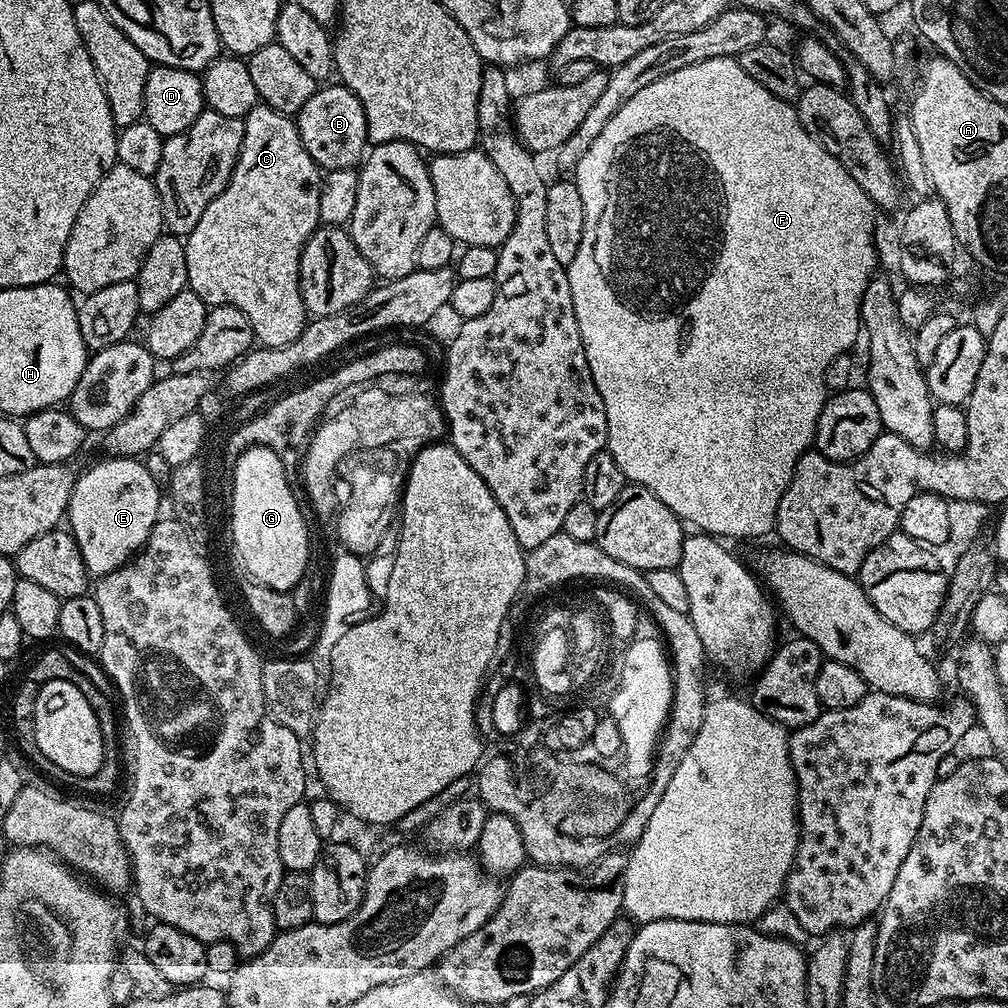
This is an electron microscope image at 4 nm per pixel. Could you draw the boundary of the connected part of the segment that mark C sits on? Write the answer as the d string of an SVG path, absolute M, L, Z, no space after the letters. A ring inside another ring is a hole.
M260 102L257 103L255 108L249 110L247 116L243 117L243 121L244 137L242 138L242 150L238 154L238 162L230 174L230 182L224 187L222 194L218 194L218 198L214 198L214 202L210 202L210 206L206 206L206 211L203 212L202 218L198 218L198 226L194 226L192 233L184 240L188 288L194 294L198 294L198 298L202 298L202 302L206 305L225 304L226 306L238 306L238 310L242 310L242 314L246 314L246 318L250 318L253 337L263 347L281 348L290 342L294 342L298 338L298 334L302 334L305 324L310 319L308 311L304 309L304 303L302 302L300 259L302 258L302 250L306 246L306 242L315 234L317 228L321 227L320 215L318 214L318 198L320 197L322 170L314 162L314 158L310 158L310 154L306 154L306 146L302 146L302 138L298 134L295 119L291 115L274 110L268 107L267 104Z

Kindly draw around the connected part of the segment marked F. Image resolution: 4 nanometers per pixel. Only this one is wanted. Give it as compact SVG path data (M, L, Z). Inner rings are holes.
M723 56L723 57L722 57L722 58L706 58L706 62L694 62L694 66L686 66L686 67L685 67L685 68L683 68L683 69L682 69L682 70L674 70L674 74L666 74L666 78L658 78L658 82L650 82L650 86L646 86L646 87L645 87L645 88L644 88L644 89L643 89L643 90L638 90L638 94L634 94L634 98L630 98L630 102L626 102L626 106L622 106L622 110L618 110L618 114L614 114L614 118L610 118L610 122L606 122L606 126L602 126L602 134L598 134L598 138L594 138L594 146L590 146L590 150L586 150L586 154L582 154L582 162L578 162L578 166L577 166L577 167L576 167L576 169L574 169L574 182L575 182L575 184L576 184L576 185L577 185L577 186L578 186L578 194L582 194L582 206L583 206L583 207L584 207L584 209L586 209L586 226L582 226L582 243L581 243L581 244L580 244L580 245L578 245L578 254L574 254L574 262L570 262L570 263L569 263L569 264L567 264L567 265L566 265L566 267L567 267L567 269L568 269L568 281L569 281L569 282L570 282L570 294L571 294L571 295L572 295L572 297L573 297L573 298L574 298L574 314L575 314L575 315L576 315L576 317L577 317L577 318L578 318L578 334L579 334L579 335L580 335L580 337L581 337L581 338L582 338L582 346L583 346L583 347L584 347L584 349L585 349L585 350L586 350L586 362L587 362L587 363L588 363L588 365L589 365L589 366L590 366L590 374L591 374L591 375L592 375L592 377L593 377L593 378L594 378L594 386L598 386L598 394L602 394L602 406L603 406L603 407L604 407L604 409L605 409L605 410L606 410L606 426L607 426L607 427L608 427L608 442L607 442L607 445L606 445L606 451L608 451L608 453L610 453L610 455L611 455L611 456L612 456L612 457L613 457L613 458L614 458L614 462L618 462L618 466L622 466L622 474L623 474L623 475L624 475L624 478L625 478L625 481L628 481L628 482L631 482L631 483L634 483L634 484L641 484L641 485L642 485L642 486L646 486L646 490L650 490L650 491L651 491L651 492L653 492L653 493L654 493L654 495L655 495L655 496L656 496L656 497L658 497L658 498L659 498L659 500L661 500L661 501L662 501L662 502L666 502L666 506L667 506L667 507L668 507L668 509L670 509L670 511L672 511L672 513L674 513L674 514L675 514L675 515L676 515L676 517L677 517L677 518L678 518L678 519L680 519L680 520L681 520L681 521L682 521L682 522L683 522L683 523L684 523L684 524L685 524L685 525L688 525L688 526L691 526L691 524L693 524L693 526L694 526L694 527L696 527L696 528L693 528L693 529L696 529L696 530L699 530L699 531L700 531L700 532L701 532L701 533L704 533L704 534L707 534L707 535L710 535L710 536L714 536L714 537L717 537L717 538L725 538L725 537L724 537L724 536L733 536L733 538L734 538L734 539L736 539L736 540L752 540L752 539L754 539L754 538L755 538L755 536L764 536L764 535L766 535L766 534L767 534L767 532L769 532L769 533L771 533L771 532L772 532L772 531L773 531L773 529L775 529L775 527L776 527L776 511L777 511L777 510L778 510L778 502L782 502L782 494L786 494L786 486L790 486L790 478L791 478L791 477L792 477L792 475L793 475L793 474L794 474L794 466L795 466L795 465L796 465L796 463L797 463L797 462L798 462L798 458L799 458L799 457L800 457L800 456L801 456L801 454L802 454L802 453L803 453L803 452L807 452L807 451L809 451L809 449L811 449L811 448L812 448L812 447L813 447L813 444L814 444L814 441L815 441L815 438L816 438L816 427L817 427L817 426L818 426L818 418L819 418L819 417L820 417L820 415L821 415L821 414L822 414L822 410L823 410L823 409L824 409L824 402L825 402L825 399L826 399L826 387L825 387L825 385L824 385L824 375L825 375L825 374L826 374L826 372L827 372L827 368L828 368L828 367L829 367L829 366L830 366L830 364L831 364L831 363L832 363L832 362L834 362L834 360L835 360L835 359L836 359L836 358L838 358L838 357L839 357L839 356L842 356L842 355L845 355L845 353L847 353L847 352L848 352L848 351L849 351L849 349L848 349L848 347L850 347L850 346L851 346L851 344L852 344L852 343L854 343L854 342L855 342L855 340L856 340L856 339L858 339L858 338L859 338L859 339L861 339L861 336L862 336L862 325L861 325L861 322L860 322L860 303L861 303L861 302L862 302L862 294L863 294L863 293L864 293L864 291L865 291L865 290L866 290L866 286L867 286L867 285L868 285L868 283L869 283L869 282L871 282L871 280L872 280L872 279L874 279L874 273L875 273L875 272L872 272L872 271L874 271L874 270L875 270L875 268L876 268L876 240L875 240L875 238L874 238L874 237L872 237L872 235L874 235L874 234L875 234L875 232L876 232L876 224L875 224L875 222L874 222L874 221L872 221L872 212L873 212L873 213L874 213L874 205L873 205L873 202L872 202L872 199L870 199L870 197L868 197L868 196L867 196L867 194L865 194L865 193L864 193L864 191L863 191L863 190L862 190L862 186L858 186L858 182L854 182L854 178L850 178L850 174L846 174L846 170L845 170L845 169L844 169L844 168L843 168L843 167L842 167L842 165L840 165L840 164L839 164L839 163L838 163L838 161L837 161L837 160L836 160L836 159L835 159L835 158L834 158L834 157L833 157L833 156L832 156L832 155L831 155L831 154L829 154L829 153L828 153L828 152L827 152L827 150L826 150L826 149L824 149L824 147L822 147L822 145L820 145L820 143L819 143L819 142L817 142L817 140L816 140L816 139L814 139L814 137L812 137L812 135L811 135L811 134L810 134L810 133L809 133L809 132L808 132L808 131L806 131L806 130L805 130L805 128L804 128L804 127L803 127L803 126L802 126L802 122L801 122L801 121L800 121L800 119L799 119L799 118L798 118L798 114L797 114L797 113L796 113L796 110L795 110L795 107L793 107L793 105L792 105L792 104L791 104L791 103L789 103L789 101L786 101L786 100L783 100L783 99L782 99L782 98L774 98L774 94L770 94L770 90L766 90L766 86L758 86L758 82L754 82L754 78L750 78L750 74L746 74L746 70L742 70L742 66L741 66L741 65L740 65L740 61L739 61L739 59L736 59L736 58L733 58L733 57L730 57L730 56Z

